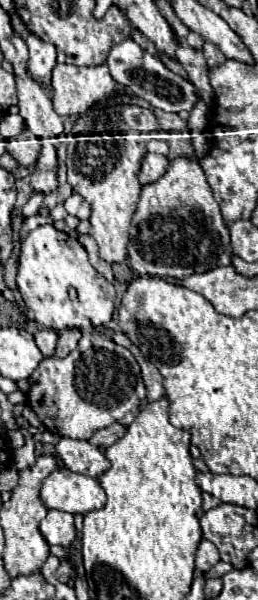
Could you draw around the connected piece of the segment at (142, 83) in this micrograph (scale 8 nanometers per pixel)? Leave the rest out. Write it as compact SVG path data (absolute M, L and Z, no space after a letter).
M125 39L123 43L117 43L115 47L111 47L109 55L107 55L107 61L105 65L109 67L109 73L111 77L127 87L129 91L133 91L137 97L149 101L153 107L157 109L163 109L163 111L173 111L173 113L179 113L179 111L191 111L193 105L197 103L197 95L195 95L195 87L185 81L183 77L171 73L161 59L157 59L155 55L143 51L133 39Z

